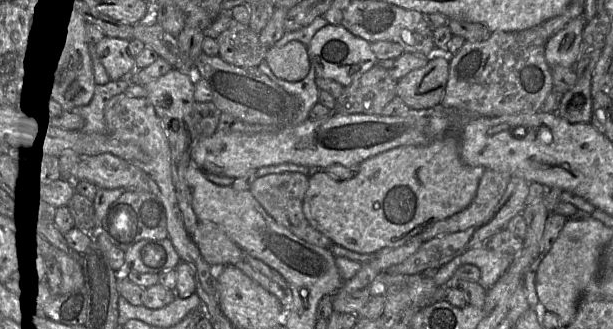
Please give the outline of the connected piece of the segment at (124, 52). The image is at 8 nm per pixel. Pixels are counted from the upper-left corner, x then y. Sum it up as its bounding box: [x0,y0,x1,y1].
[95,36,136,80]

